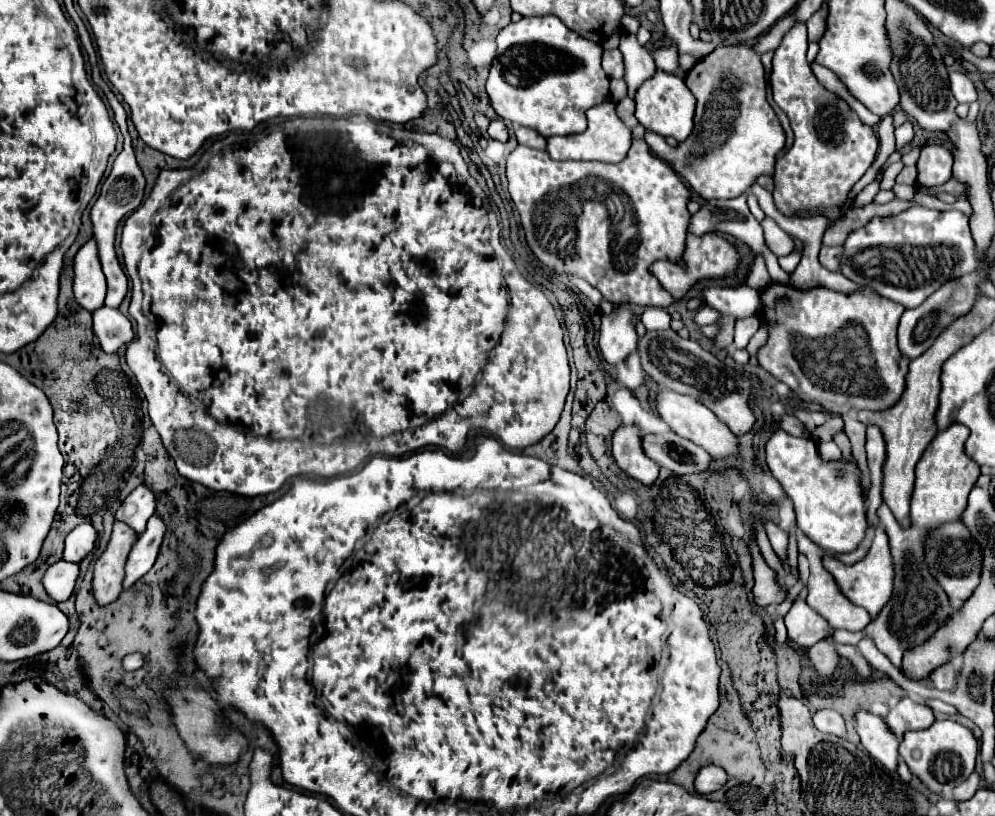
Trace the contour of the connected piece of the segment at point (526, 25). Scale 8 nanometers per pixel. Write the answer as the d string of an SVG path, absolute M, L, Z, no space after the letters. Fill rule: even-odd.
M555 15L523 17L519 23L509 23L497 35L497 45L499 51L489 71L487 95L495 113L511 123L535 129L543 137L573 135L585 131L585 111L609 99L609 77L601 69L601 45L567 29Z

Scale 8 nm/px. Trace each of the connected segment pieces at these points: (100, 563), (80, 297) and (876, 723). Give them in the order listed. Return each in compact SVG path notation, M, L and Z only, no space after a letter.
M123 523L113 525L107 549L95 561L93 569L93 597L99 607L105 607L119 597L123 581L123 565L135 541L137 535L133 533L133 529L125 527Z
M89 239L75 255L73 261L73 295L75 301L87 309L95 311L103 307L105 299L105 275L101 271L101 263L97 259L97 245Z
M869 711L857 713L857 733L861 737L861 745L887 769L897 771L899 765L899 739L889 733L881 717L871 715Z

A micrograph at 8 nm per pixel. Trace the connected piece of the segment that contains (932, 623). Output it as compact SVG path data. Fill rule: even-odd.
M953 425L941 433L935 435L935 439L925 449L923 457L917 463L915 469L915 489L911 495L911 513L909 513L909 527L903 527L893 513L886 509L884 503L878 509L878 517L881 527L885 529L889 537L893 567L895 567L895 581L893 581L893 595L887 601L887 605L881 609L881 613L861 631L861 633L849 633L849 631L835 631L833 639L835 643L845 645L847 635L865 635L871 637L877 645L877 649L887 655L887 659L901 669L903 653L927 643L953 615L953 607L949 603L947 593L939 587L935 577L929 571L929 565L925 561L925 539L931 531L945 523L959 521L965 507L967 507L967 495L971 487L975 485L979 477L979 465L973 463L965 451L963 443L969 437L969 429L961 425Z

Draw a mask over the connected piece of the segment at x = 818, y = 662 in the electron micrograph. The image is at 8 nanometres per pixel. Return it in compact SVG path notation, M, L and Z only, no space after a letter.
M819 641L819 643L815 643L813 647L809 647L809 649L805 651L805 655L807 655L807 659L811 661L813 669L817 671L817 675L819 675L821 679L833 677L835 669L839 667L839 653L837 653L835 645L829 643L829 641Z

